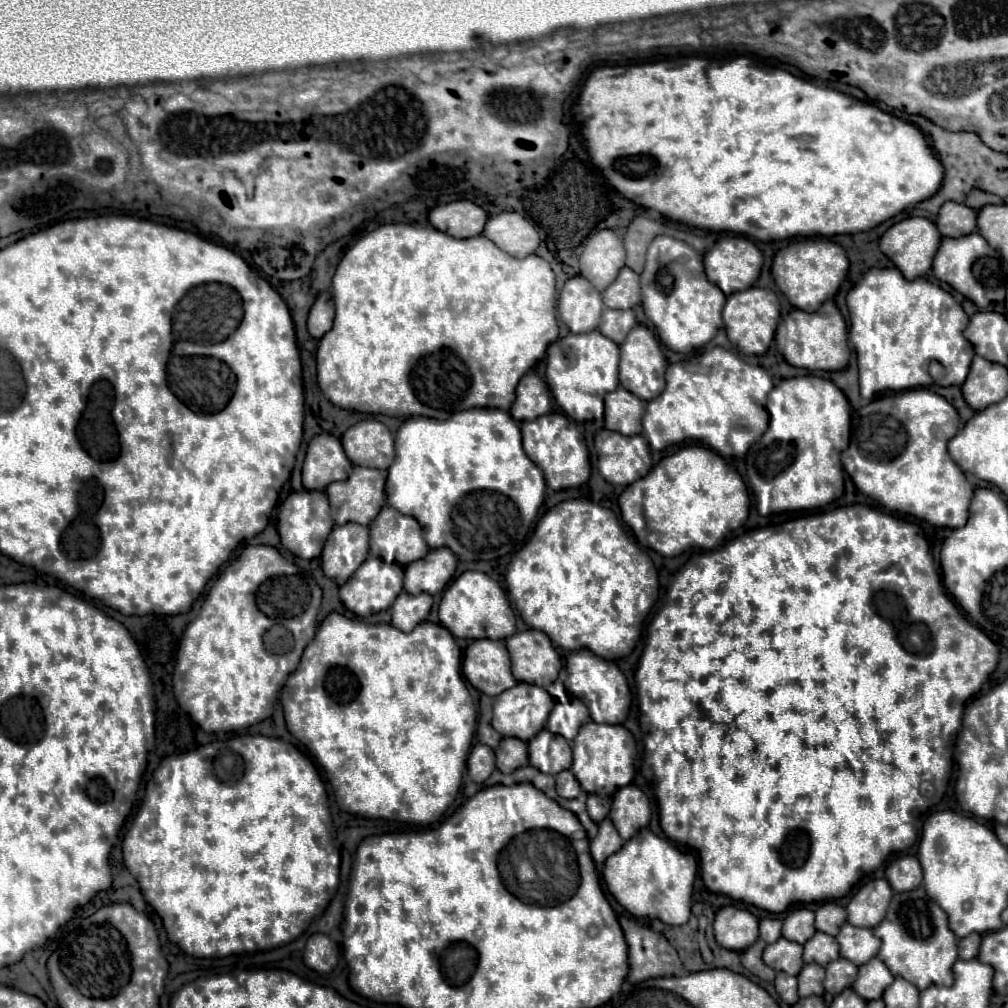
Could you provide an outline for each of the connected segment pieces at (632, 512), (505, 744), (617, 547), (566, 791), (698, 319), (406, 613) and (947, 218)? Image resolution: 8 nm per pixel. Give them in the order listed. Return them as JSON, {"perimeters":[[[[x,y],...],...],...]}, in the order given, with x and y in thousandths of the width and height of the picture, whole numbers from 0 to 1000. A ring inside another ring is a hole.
{"perimeters":[[[[683,442],[655,456],[643,472],[617,488],[613,500],[633,538],[657,552],[675,552],[683,544],[706,546],[714,542],[724,528],[738,520],[744,506],[734,470],[698,442]]],[[[500,732],[492,744],[492,760],[496,766],[506,768],[512,762],[524,758],[524,742],[522,736],[514,732]]],[[[562,496],[542,508],[528,534],[508,554],[502,565],[502,581],[518,615],[538,625],[560,645],[585,645],[599,655],[623,651],[635,633],[637,617],[653,593],[652,565],[645,552],[635,546],[611,510],[585,496]]],[[[560,764],[552,770],[552,784],[558,792],[573,792],[577,788],[577,780],[565,764]]],[[[653,234],[643,246],[641,264],[635,272],[635,282],[639,312],[651,323],[657,341],[667,349],[683,351],[698,343],[716,323],[716,302],[720,300],[720,294],[710,282],[702,280],[696,266],[696,254],[681,240],[667,234]],[[657,264],[661,264],[663,270],[669,274],[669,284],[665,292],[655,288],[651,282],[651,270]]],[[[399,587],[387,603],[389,619],[393,623],[397,623],[399,627],[407,627],[407,623],[411,623],[423,615],[427,603],[429,603],[429,591],[427,589],[407,591],[405,587]]],[[[938,200],[933,206],[929,224],[937,236],[938,234],[958,234],[968,228],[968,210],[956,202]]]]}

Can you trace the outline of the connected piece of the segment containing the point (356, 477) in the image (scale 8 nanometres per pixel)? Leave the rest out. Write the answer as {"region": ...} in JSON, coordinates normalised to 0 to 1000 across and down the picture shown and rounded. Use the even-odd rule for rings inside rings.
{"region":[[[351,462],[345,476],[327,480],[323,492],[329,502],[331,518],[353,518],[365,522],[381,502],[381,480],[383,472],[379,466],[359,462]]]}

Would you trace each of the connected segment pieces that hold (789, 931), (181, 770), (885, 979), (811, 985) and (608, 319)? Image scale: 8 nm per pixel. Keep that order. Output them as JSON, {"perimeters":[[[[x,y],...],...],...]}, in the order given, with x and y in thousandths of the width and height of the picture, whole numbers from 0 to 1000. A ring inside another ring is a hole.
{"perimeters":[[[[790,901],[780,907],[778,921],[776,921],[776,929],[780,933],[798,937],[800,933],[804,933],[804,929],[808,929],[808,925],[810,925],[810,921],[808,921],[808,905],[806,903]]],[[[234,730],[228,734],[199,739],[185,748],[167,750],[159,756],[159,760],[153,764],[151,772],[145,778],[144,790],[138,806],[123,829],[121,847],[123,847],[125,861],[137,873],[145,895],[161,911],[169,935],[177,937],[185,946],[192,950],[214,950],[214,948],[222,950],[230,946],[268,942],[286,937],[298,929],[300,913],[306,913],[323,901],[325,897],[323,881],[327,881],[326,877],[331,877],[331,881],[335,879],[337,863],[337,846],[330,837],[327,824],[328,809],[323,784],[312,756],[292,739],[276,732]]],[[[865,950],[851,962],[851,970],[845,976],[847,984],[857,992],[871,992],[875,990],[875,984],[887,974],[885,964],[875,956],[873,950]]],[[[800,956],[792,966],[792,986],[815,988],[817,986],[817,960],[812,956]]],[[[601,306],[601,308],[597,310],[597,317],[595,317],[593,327],[595,327],[601,335],[609,337],[611,341],[617,341],[617,337],[621,337],[623,329],[625,329],[631,321],[633,321],[633,319],[631,319],[631,313],[629,313],[627,308],[605,308],[605,306]]]]}

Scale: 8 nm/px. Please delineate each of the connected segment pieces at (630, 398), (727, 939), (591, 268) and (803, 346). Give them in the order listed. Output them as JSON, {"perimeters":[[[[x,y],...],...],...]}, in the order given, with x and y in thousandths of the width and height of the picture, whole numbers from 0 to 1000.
{"perimeters":[[[[613,383],[613,387],[601,391],[599,397],[599,415],[601,425],[619,433],[637,431],[637,411],[639,399],[627,389]]],[[[720,899],[710,905],[708,913],[710,935],[722,942],[736,944],[752,931],[752,913],[736,901]]],[[[595,228],[579,242],[579,250],[575,254],[575,272],[597,290],[613,274],[615,266],[619,264],[619,254],[621,250],[617,236],[613,236],[607,228]]],[[[825,298],[815,302],[815,306],[806,312],[796,308],[786,308],[776,321],[780,325],[778,355],[782,361],[790,365],[800,365],[800,367],[837,367],[839,365],[843,355],[841,333],[839,333],[841,327],[833,308]]]]}

